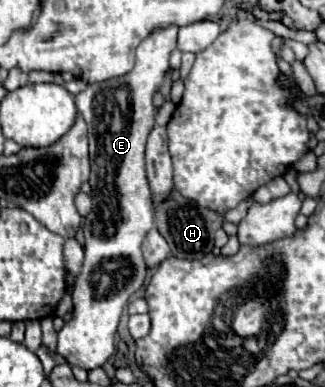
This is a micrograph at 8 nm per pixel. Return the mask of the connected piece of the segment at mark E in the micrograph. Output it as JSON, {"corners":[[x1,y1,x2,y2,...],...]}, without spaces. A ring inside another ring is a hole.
{"corners":[[176,25,154,29,138,45,136,65,130,73,92,83,86,91,76,95,76,107,88,123,92,161,90,195,94,207,82,227,86,259,74,287,72,319,60,329,56,351,64,355,68,365,78,365,86,371,102,367,114,353,114,337,122,309,146,279,146,263,140,245,154,227,154,207,146,179,144,149,154,125,152,97,170,69,168,59,170,51,176,49,176,35]]}

